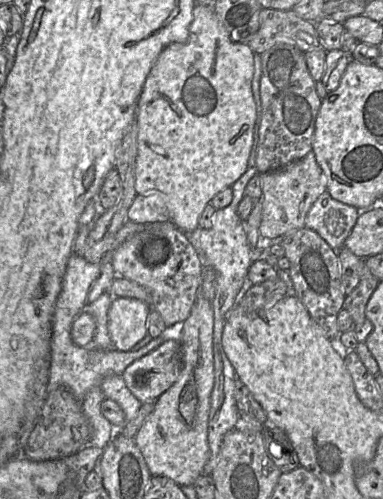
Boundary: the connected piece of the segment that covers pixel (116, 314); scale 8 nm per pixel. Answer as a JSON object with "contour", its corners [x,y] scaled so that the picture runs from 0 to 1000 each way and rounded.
{"contour":[[[334,595],[295,597],[279,627],[279,655],[292,695],[342,703],[384,671],[394,613]]]}

